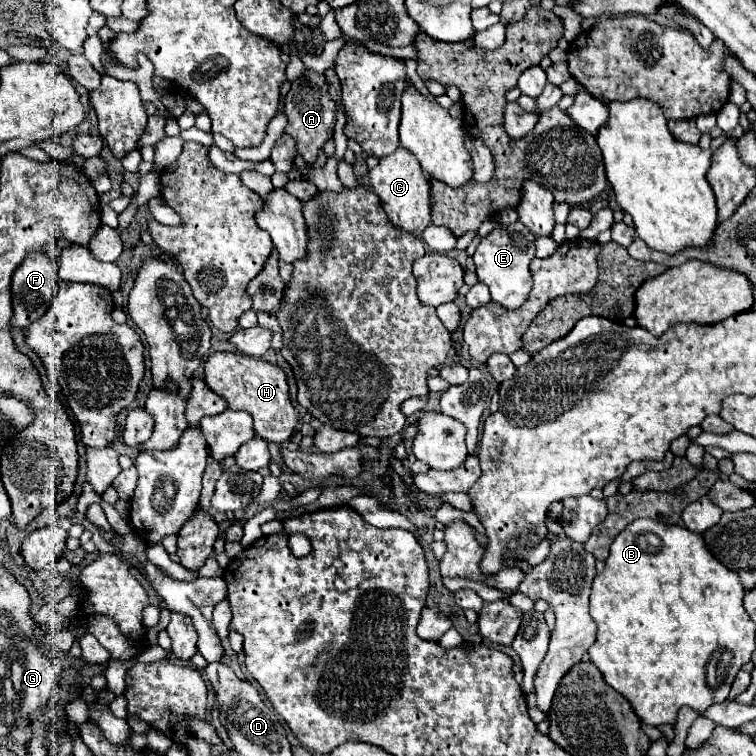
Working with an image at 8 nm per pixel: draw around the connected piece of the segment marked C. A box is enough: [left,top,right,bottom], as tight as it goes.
[369,147,431,233]

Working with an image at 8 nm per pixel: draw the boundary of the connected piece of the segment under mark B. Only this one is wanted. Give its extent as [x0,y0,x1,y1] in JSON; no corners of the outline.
[589,519,755,727]

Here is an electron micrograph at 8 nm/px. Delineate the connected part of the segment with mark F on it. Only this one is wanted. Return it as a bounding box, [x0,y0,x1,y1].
[11,251,59,329]

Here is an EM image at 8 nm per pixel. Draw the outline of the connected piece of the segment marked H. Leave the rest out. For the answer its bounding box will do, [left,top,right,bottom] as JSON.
[205,353,299,443]

